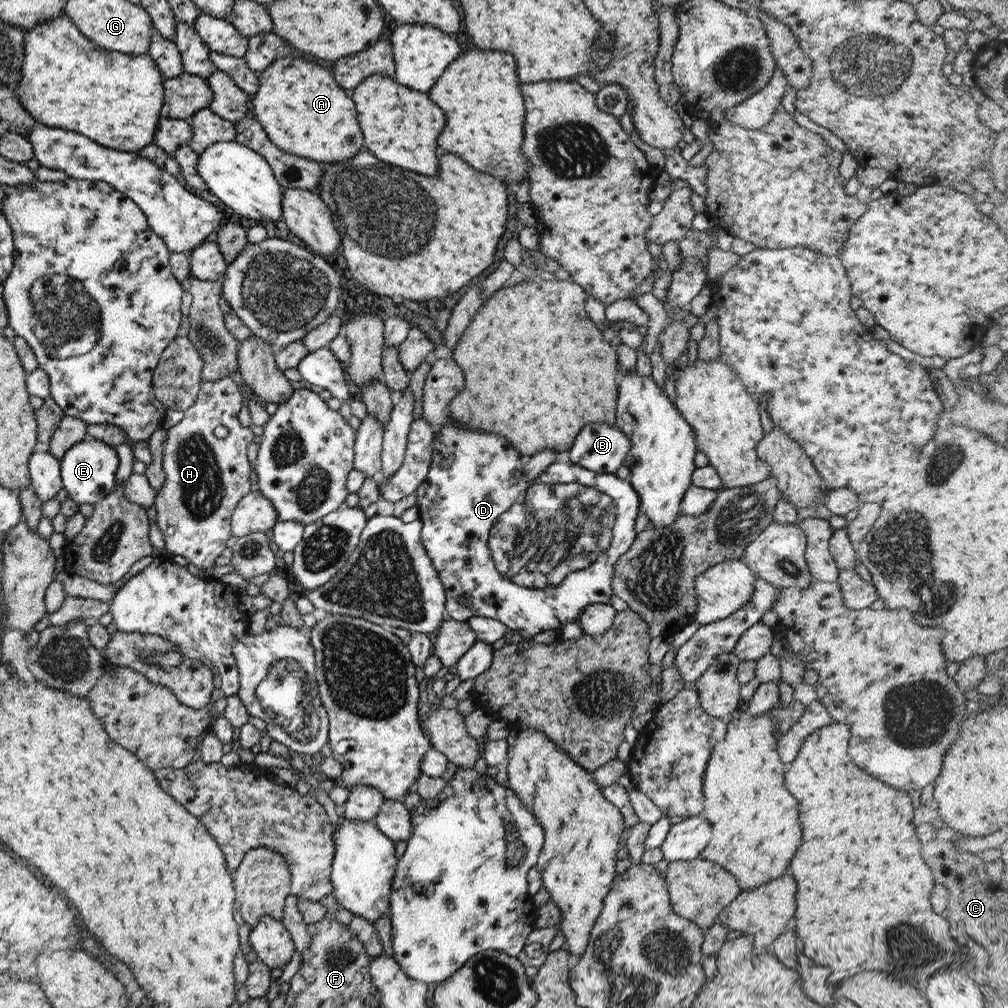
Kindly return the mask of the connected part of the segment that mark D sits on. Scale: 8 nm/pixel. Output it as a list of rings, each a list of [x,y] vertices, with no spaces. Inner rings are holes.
[[[447,416],[440,426],[439,432],[432,438],[430,465],[423,482],[415,489],[414,506],[418,510],[418,520],[421,521],[420,541],[431,566],[437,572],[437,578],[441,582],[445,592],[444,609],[446,618],[455,622],[467,621],[472,617],[484,617],[501,622],[507,630],[515,632],[524,640],[531,639],[534,635],[545,631],[559,632],[565,624],[576,622],[578,614],[592,604],[609,604],[612,596],[611,577],[613,577],[613,565],[617,559],[629,550],[636,532],[634,522],[638,513],[639,497],[631,488],[630,482],[619,479],[614,474],[597,474],[585,470],[582,466],[570,462],[554,462],[541,474],[527,480],[522,475],[522,465],[525,458],[521,458],[518,450],[515,450],[508,440],[502,436],[477,432],[469,427],[462,427],[458,422]],[[465,597],[470,605],[461,605],[459,599]]]

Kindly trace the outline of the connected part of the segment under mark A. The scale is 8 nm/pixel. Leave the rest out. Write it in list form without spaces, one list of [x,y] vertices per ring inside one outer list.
[[[281,58],[257,76],[259,90],[251,102],[250,116],[277,148],[320,164],[349,160],[364,149],[352,98],[337,86],[329,70],[305,59]]]

